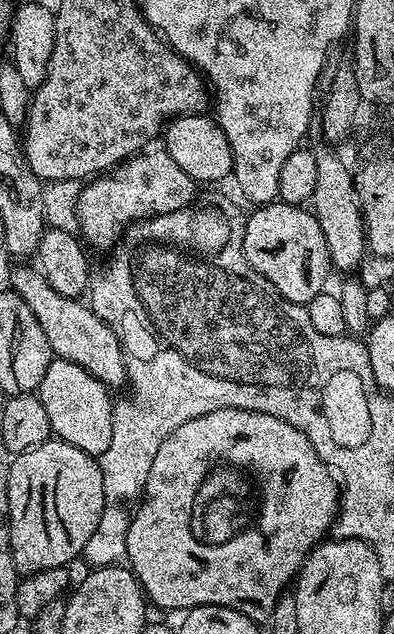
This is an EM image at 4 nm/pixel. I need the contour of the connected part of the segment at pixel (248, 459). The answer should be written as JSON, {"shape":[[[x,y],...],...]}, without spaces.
{"shape":[[[229,406],[218,412],[206,412],[206,416],[186,420],[182,428],[174,428],[174,432],[170,432],[170,436],[162,440],[162,448],[158,448],[158,456],[154,456],[154,465],[151,466],[150,476],[146,480],[144,497],[135,507],[130,532],[126,536],[126,562],[136,575],[147,601],[153,606],[161,606],[166,612],[187,612],[195,606],[225,606],[249,616],[267,615],[281,593],[289,589],[294,575],[300,571],[316,543],[325,541],[326,535],[333,529],[336,515],[340,512],[341,497],[342,486],[337,475],[320,459],[318,452],[314,452],[310,440],[306,440],[306,436],[286,420]]]}

